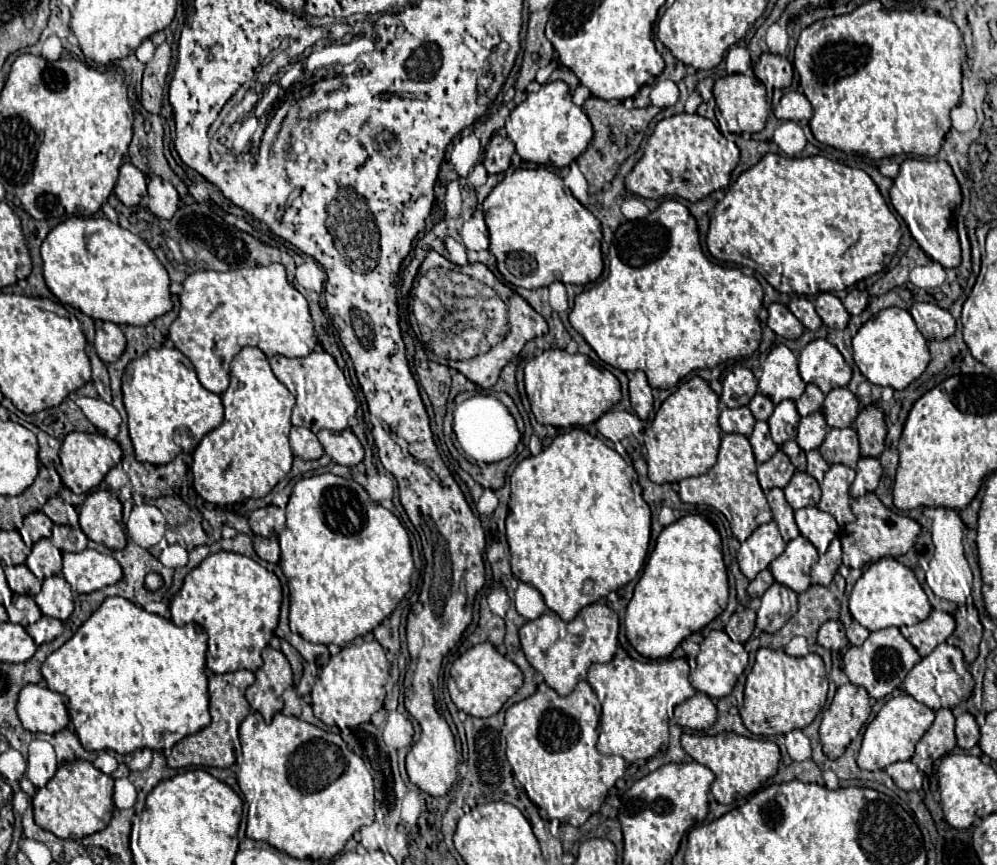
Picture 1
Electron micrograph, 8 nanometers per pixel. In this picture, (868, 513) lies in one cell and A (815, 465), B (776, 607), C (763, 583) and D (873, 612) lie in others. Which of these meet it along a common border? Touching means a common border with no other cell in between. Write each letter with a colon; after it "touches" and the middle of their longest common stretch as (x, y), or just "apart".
A: apart
B: apart
C: apart
D: touches (880, 558)

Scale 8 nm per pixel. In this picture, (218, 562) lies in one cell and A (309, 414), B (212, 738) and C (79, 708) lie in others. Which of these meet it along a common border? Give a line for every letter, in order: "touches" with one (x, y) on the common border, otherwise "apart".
A: apart
B: touches (232, 672)
C: touches (206, 634)

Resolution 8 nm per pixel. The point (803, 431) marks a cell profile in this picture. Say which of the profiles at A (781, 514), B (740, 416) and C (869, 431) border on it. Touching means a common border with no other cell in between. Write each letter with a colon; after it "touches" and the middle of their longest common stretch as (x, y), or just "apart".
A: apart
B: apart
C: apart

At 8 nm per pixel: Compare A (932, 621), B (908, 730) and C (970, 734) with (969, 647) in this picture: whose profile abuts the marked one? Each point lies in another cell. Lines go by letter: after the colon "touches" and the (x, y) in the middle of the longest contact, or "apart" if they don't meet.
A: touches (955, 626)
B: apart
C: apart

